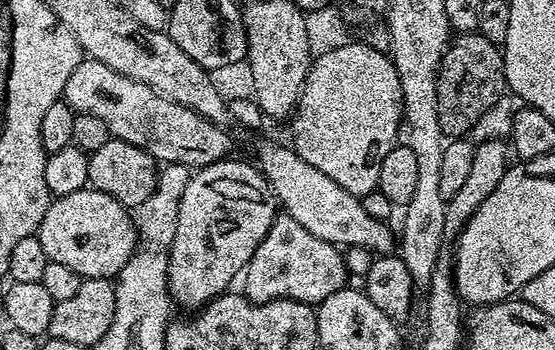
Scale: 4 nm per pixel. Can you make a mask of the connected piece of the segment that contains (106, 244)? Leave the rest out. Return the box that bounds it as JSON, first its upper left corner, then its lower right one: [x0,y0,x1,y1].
[36,186,139,279]

